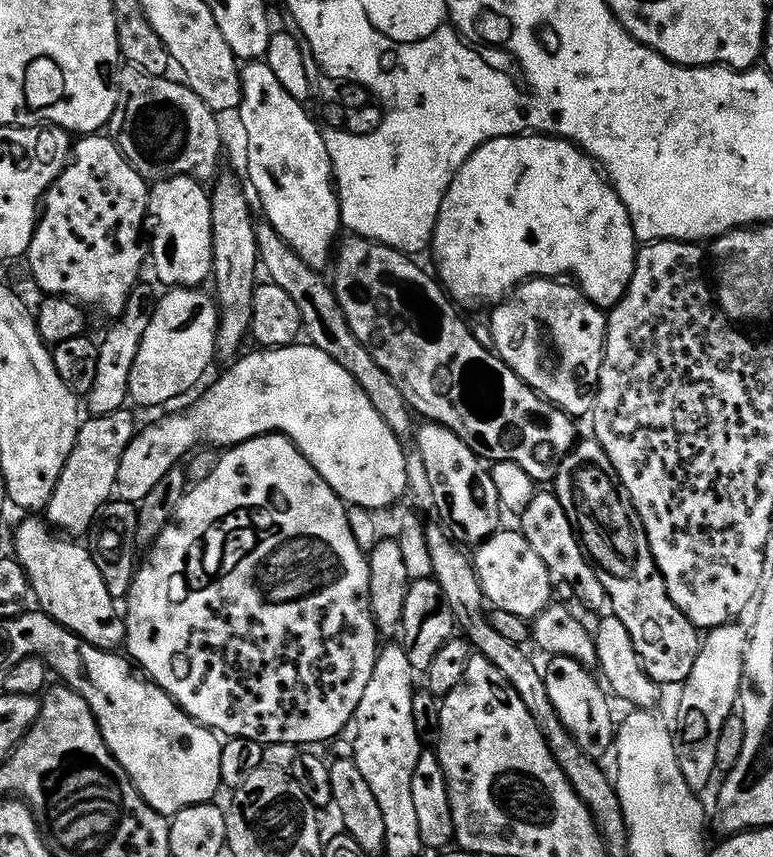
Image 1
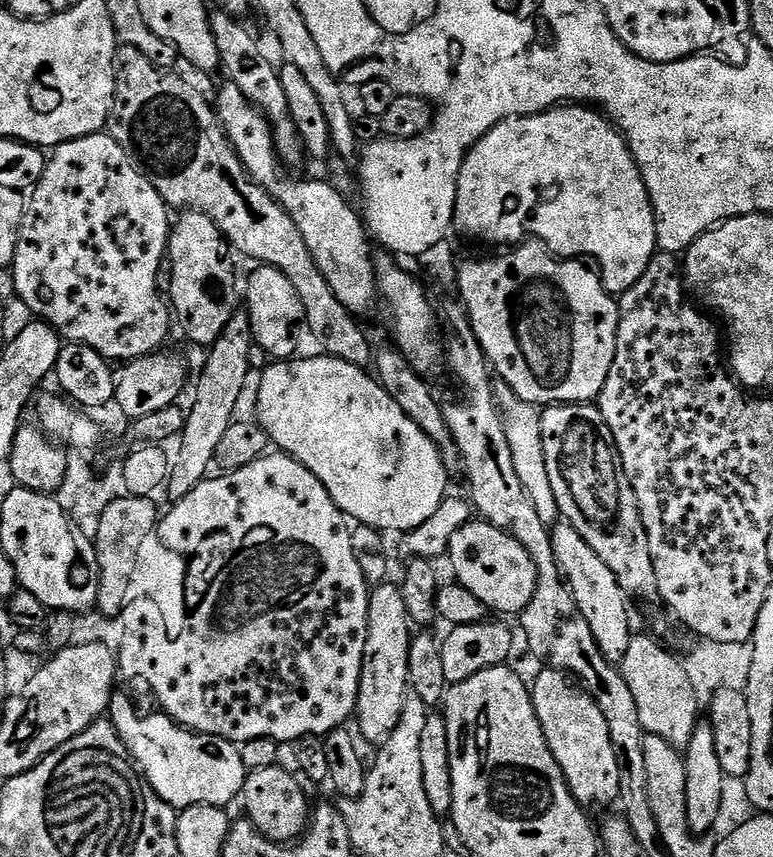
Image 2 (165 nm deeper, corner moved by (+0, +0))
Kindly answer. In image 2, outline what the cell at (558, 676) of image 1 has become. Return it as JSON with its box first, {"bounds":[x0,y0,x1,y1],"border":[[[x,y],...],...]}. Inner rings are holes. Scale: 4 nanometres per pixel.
{"bounds":[530,666,620,806],"border":[[[548,666],[543,670],[530,684],[532,705],[572,797],[581,806],[608,804],[611,800],[613,803],[620,795],[620,775],[602,710],[598,710],[596,701],[583,687],[573,683],[560,669]]]}

